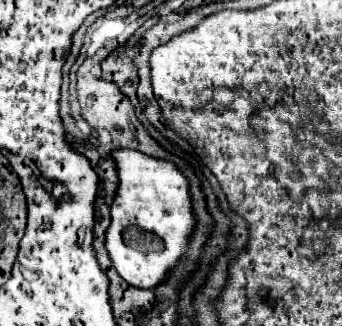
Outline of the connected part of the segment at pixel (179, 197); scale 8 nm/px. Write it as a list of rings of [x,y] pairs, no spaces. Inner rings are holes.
[[[114,149],[108,153],[108,157],[116,165],[118,189],[110,205],[110,227],[106,229],[104,245],[106,245],[110,261],[114,263],[114,269],[128,285],[150,289],[158,285],[164,279],[164,273],[182,257],[188,243],[188,235],[196,223],[192,215],[192,205],[190,205],[188,181],[174,167],[174,163],[152,159],[134,149]],[[130,229],[138,229],[138,245],[136,245],[136,237],[130,237]]]

